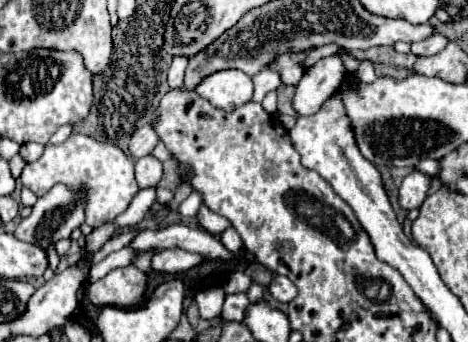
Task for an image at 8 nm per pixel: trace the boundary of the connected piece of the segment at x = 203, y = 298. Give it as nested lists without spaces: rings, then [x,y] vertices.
[[[212,287],[199,291],[194,300],[198,305],[199,314],[202,319],[214,319],[222,315],[222,305],[224,305],[226,291],[222,287]]]

